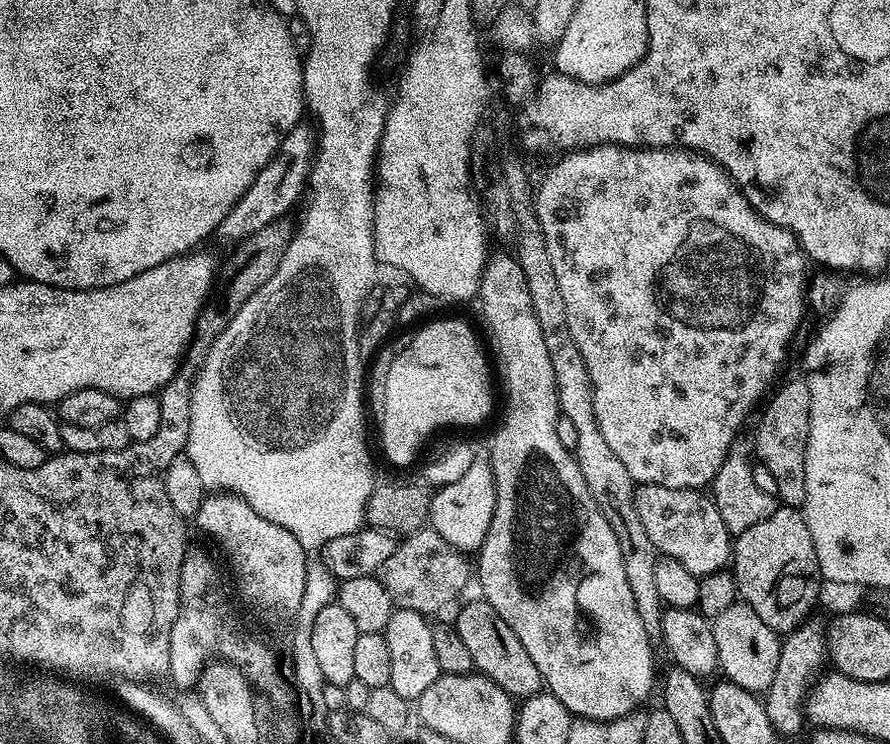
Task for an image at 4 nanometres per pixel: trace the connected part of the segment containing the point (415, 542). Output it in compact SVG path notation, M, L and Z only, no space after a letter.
M430 526L409 533L396 547L394 554L383 562L378 576L386 586L393 605L396 608L414 610L416 613L431 615L448 605L466 586L470 578L470 568L465 555L450 547L444 538Z

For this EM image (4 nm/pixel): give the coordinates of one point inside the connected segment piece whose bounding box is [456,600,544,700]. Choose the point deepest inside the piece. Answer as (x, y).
(494, 649)

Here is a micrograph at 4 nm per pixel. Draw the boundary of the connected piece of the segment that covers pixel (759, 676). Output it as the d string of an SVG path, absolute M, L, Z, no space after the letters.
M735 602L712 620L714 642L718 645L719 671L725 672L727 683L742 686L742 690L757 694L767 693L774 682L774 670L778 670L781 637L752 607L743 602Z

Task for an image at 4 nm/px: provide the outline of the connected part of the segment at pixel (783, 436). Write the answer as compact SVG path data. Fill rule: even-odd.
M800 378L788 380L780 389L778 388L771 393L772 401L770 396L763 405L764 413L761 414L760 425L756 428L755 459L760 459L764 463L764 468L772 479L771 487L777 501L789 508L800 508L806 498L804 463L810 430L810 386L807 379Z

